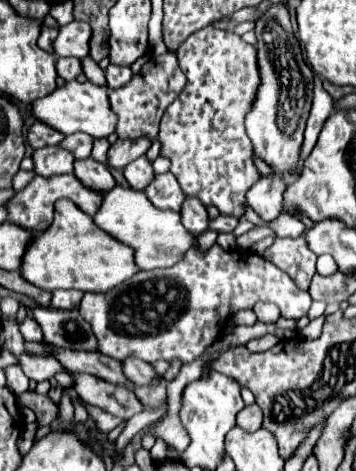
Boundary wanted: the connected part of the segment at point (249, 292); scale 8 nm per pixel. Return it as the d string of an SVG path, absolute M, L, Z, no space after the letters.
M218 244L206 252L192 246L172 268L138 272L110 292L86 292L80 302L82 316L92 324L98 350L114 360L136 356L144 362L196 360L218 340L220 328L238 310L252 308L256 302L272 302L284 318L308 314L312 298L298 290L292 278L254 252L226 252Z

